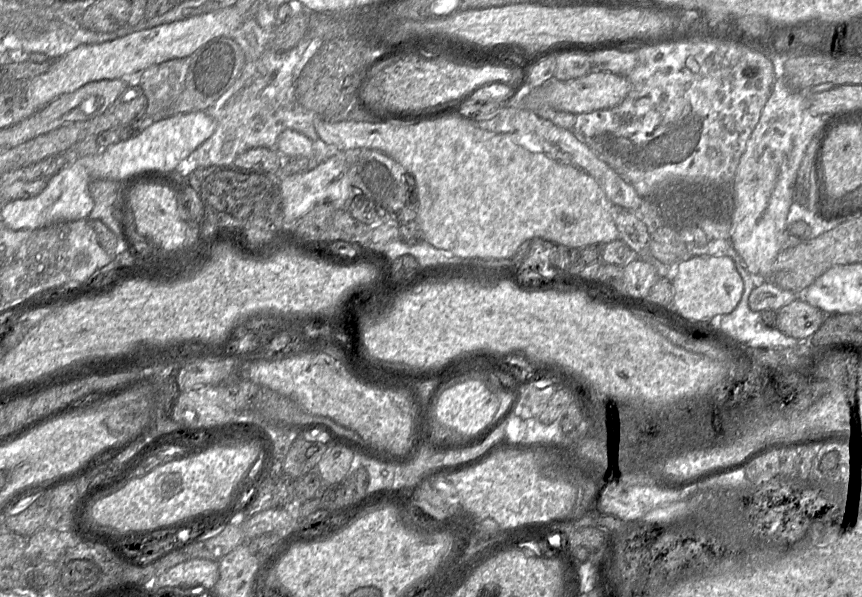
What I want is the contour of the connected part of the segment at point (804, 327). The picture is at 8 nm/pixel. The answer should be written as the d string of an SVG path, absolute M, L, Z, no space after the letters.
M796 299L777 311L776 328L799 341L808 341L825 321L826 314L803 299Z

